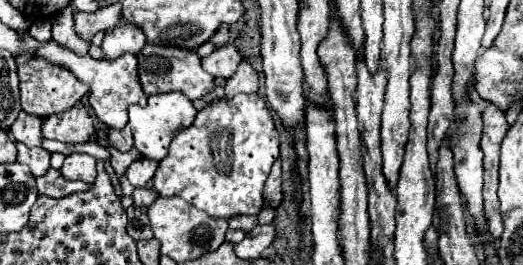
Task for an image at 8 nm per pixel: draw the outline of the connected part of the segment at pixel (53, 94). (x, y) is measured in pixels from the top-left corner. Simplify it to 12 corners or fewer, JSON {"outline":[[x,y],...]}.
{"outline":[[51,64],[19,66],[21,106],[35,116],[65,112],[87,84]]}

